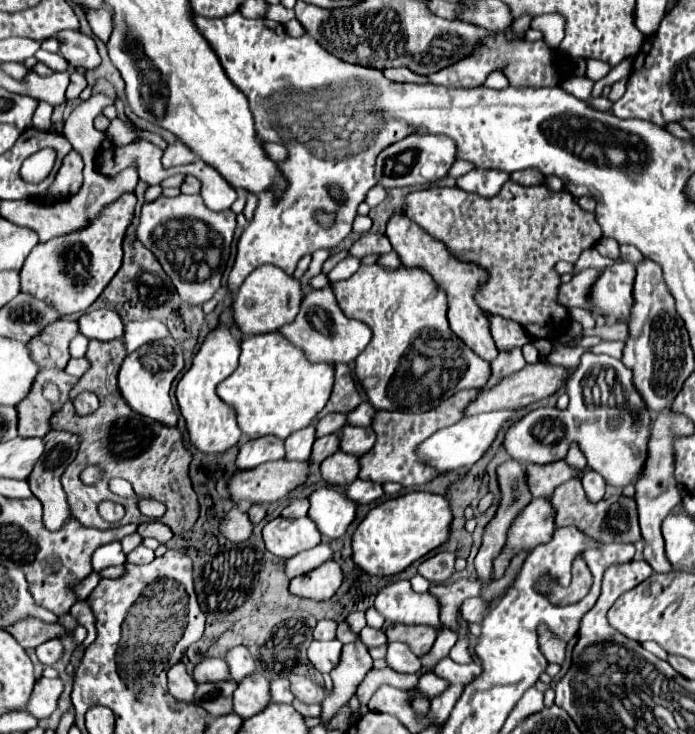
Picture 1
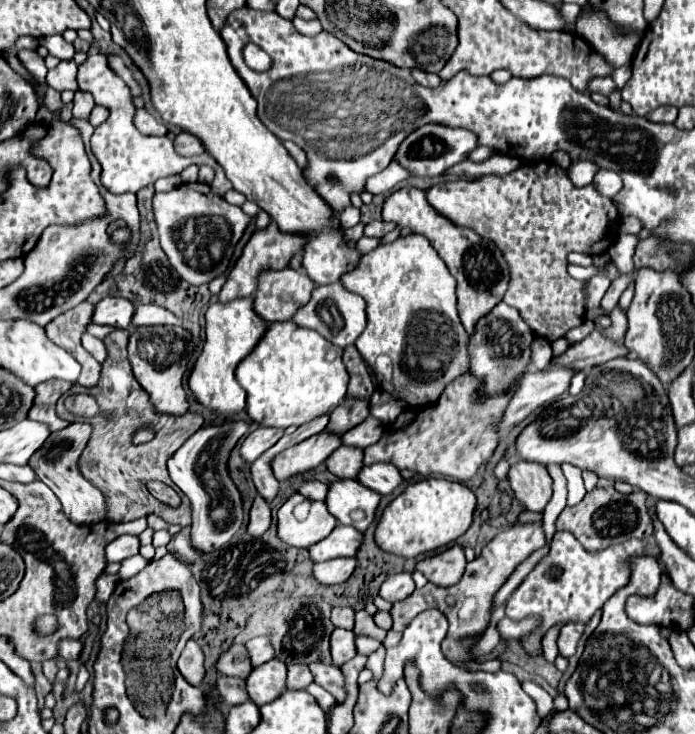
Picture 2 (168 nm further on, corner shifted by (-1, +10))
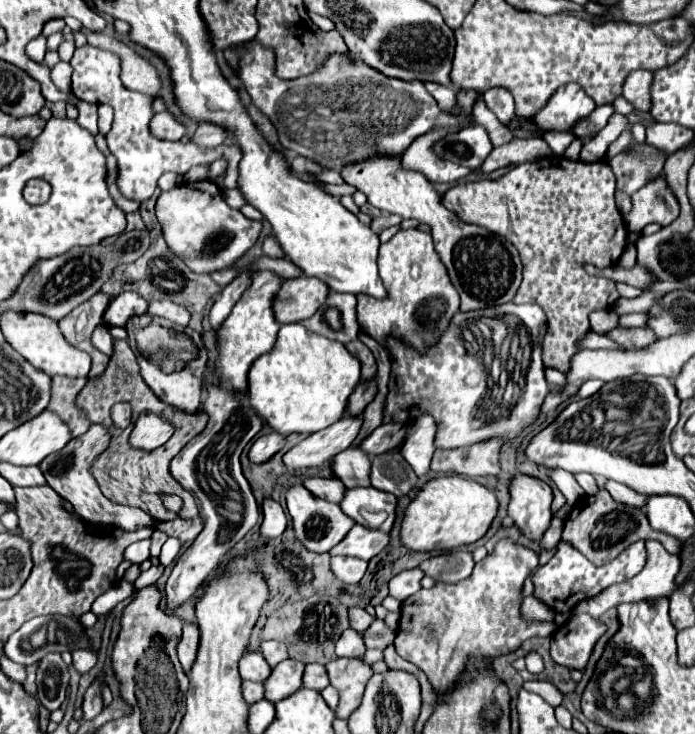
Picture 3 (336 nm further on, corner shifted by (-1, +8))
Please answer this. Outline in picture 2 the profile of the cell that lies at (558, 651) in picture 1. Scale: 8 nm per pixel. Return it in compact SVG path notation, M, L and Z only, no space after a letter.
M566 623L566 625L562 625L560 635L556 639L556 645L558 645L558 651L560 651L562 657L568 659L570 655L574 655L576 643L578 643L582 631L584 631L582 623Z

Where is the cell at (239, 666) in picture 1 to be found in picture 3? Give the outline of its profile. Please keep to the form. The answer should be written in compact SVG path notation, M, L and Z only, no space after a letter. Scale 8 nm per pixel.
M262 641L260 653L264 655L264 659L266 659L272 667L276 667L280 661L288 659L288 649L286 649L286 645L284 645L282 641Z

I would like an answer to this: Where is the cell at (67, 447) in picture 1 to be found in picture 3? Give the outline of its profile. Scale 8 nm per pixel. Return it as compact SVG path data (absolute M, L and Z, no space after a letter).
M92 425L90 427L90 431L86 433L86 435L82 435L82 437L74 437L62 451L58 451L58 453L54 453L54 455L48 455L42 463L40 463L40 467L42 467L42 473L46 475L46 479L48 479L48 485L60 495L60 497L64 497L66 501L70 501L72 505L74 505L74 509L76 509L76 513L84 519L84 521L94 521L94 523L104 523L104 525L114 525L114 527L120 527L120 529L124 529L124 531L138 531L138 529L142 529L142 527L152 527L154 529L154 525L156 525L156 521L154 519L150 519L150 515L148 513L144 513L142 509L134 509L134 507L122 507L122 505L116 505L116 503L110 503L104 495L102 495L102 491L100 491L100 487L98 487L98 483L96 483L96 479L94 479L94 475L92 475L92 463L102 455L102 451L106 451L106 447L110 445L110 433L108 433L108 429L104 427L104 425Z

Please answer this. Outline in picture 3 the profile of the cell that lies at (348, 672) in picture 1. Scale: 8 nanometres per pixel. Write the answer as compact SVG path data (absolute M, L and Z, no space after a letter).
M376 619L364 633L364 643L366 647L382 647L386 649L388 645L394 643L394 637L396 637L396 631L386 627L386 623L382 619Z

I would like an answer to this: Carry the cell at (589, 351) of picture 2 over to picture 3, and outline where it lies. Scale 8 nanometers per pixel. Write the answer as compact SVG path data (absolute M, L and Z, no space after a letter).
M616 327L608 333L608 337L614 339L616 343L620 343L624 349L644 349L644 347L652 345L654 341L658 341L654 331L650 331L648 327L644 327L644 329Z

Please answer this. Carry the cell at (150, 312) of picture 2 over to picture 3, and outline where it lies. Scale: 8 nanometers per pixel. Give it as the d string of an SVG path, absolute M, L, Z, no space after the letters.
M154 301L154 303L150 303L148 315L168 319L168 321L172 321L176 325L188 325L188 321L190 321L190 313L184 307L180 307L176 303L170 303L170 301Z

